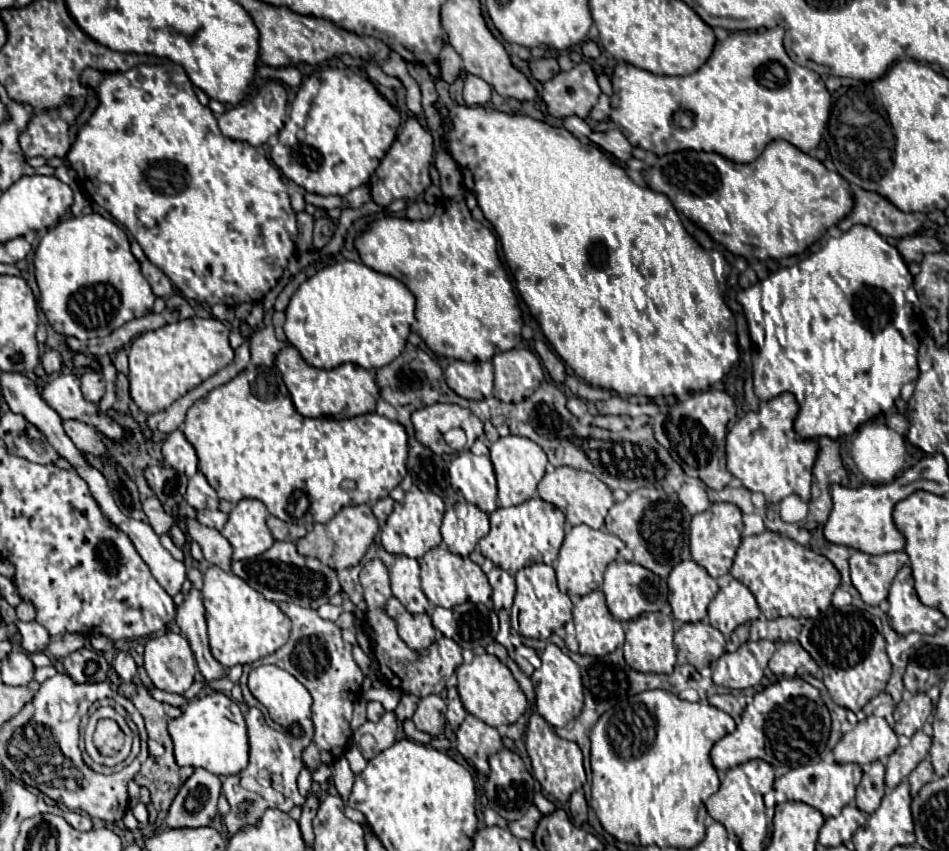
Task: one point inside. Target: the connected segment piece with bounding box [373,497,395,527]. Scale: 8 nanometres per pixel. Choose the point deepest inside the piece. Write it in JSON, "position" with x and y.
{"position":[381,509]}

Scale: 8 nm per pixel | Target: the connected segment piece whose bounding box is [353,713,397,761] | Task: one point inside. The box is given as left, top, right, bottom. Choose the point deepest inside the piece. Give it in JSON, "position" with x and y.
{"position":[383,731]}

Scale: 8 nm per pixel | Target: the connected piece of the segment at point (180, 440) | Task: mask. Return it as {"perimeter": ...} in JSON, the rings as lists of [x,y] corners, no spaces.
{"perimeter":[[[173,431],[165,443],[163,443],[163,457],[165,463],[171,465],[177,473],[185,473],[187,477],[193,477],[197,473],[197,455],[193,445],[185,439],[181,431]]]}

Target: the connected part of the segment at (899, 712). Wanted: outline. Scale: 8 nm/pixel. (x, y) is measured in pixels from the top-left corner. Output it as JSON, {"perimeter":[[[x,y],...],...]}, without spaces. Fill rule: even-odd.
{"perimeter":[[[908,691],[893,713],[895,733],[911,737],[923,727],[931,711],[933,711],[933,703],[925,693],[912,694]]]}

